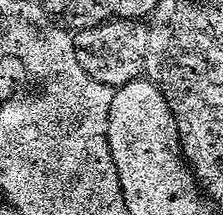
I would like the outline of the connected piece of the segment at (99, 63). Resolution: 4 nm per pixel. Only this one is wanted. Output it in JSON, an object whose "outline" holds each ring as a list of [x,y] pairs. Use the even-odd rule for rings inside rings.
{"outline":[[[115,19],[106,21],[103,25],[96,25],[91,29],[80,29],[73,34],[74,46],[76,47],[76,59],[80,59],[80,67],[92,75],[94,81],[102,85],[108,85],[117,91],[123,85],[139,80],[146,68],[146,52],[148,51],[149,28],[138,19]]]}

